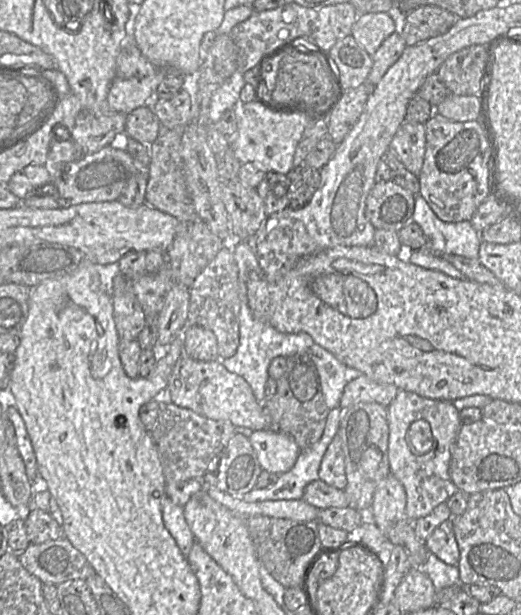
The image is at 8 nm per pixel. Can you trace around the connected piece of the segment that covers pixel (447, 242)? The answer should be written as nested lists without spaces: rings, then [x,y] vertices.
[[[415,194],[412,221],[422,229],[432,250],[478,259],[480,234],[470,221],[453,223],[440,220],[420,194]]]

